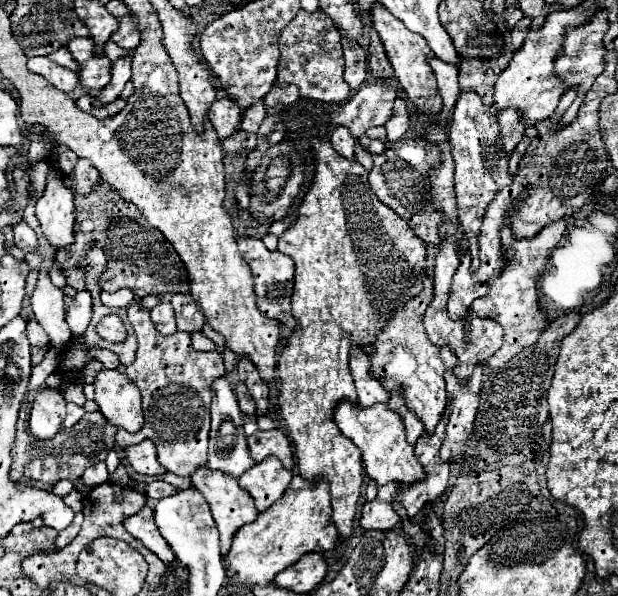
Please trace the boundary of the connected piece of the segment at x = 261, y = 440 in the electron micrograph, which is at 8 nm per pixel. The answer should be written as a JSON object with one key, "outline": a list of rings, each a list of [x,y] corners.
{"outline":[[[280,429],[256,431],[252,437],[248,437],[248,449],[256,463],[266,459],[268,455],[274,455],[284,463],[284,467],[294,469],[294,455],[292,455],[290,441]]]}

